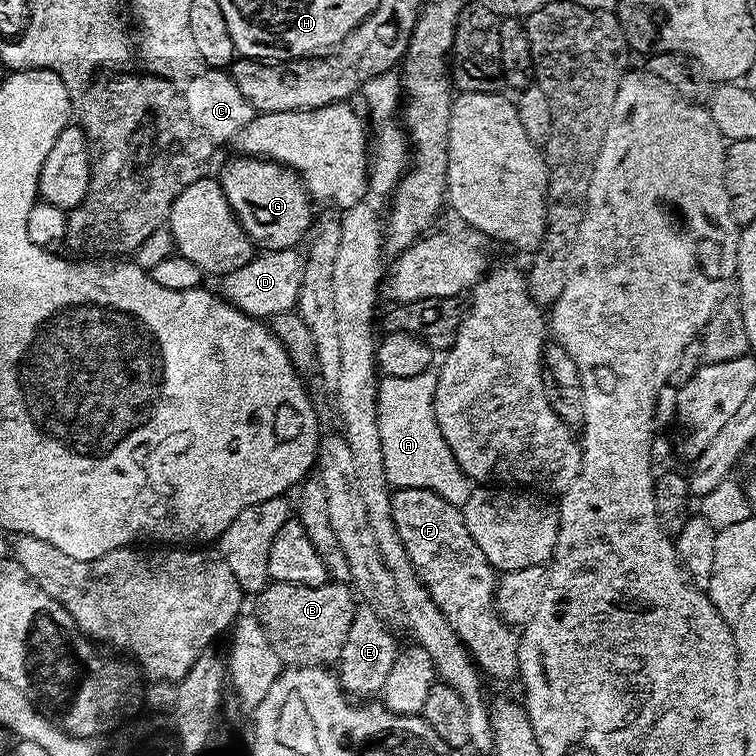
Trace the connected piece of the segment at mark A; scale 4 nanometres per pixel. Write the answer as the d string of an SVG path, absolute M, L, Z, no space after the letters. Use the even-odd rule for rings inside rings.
M432 370L414 374L414 378L379 381L376 408L380 412L386 478L393 489L425 488L446 498L446 502L462 506L468 501L470 481L440 433L432 405L435 389L436 372Z

